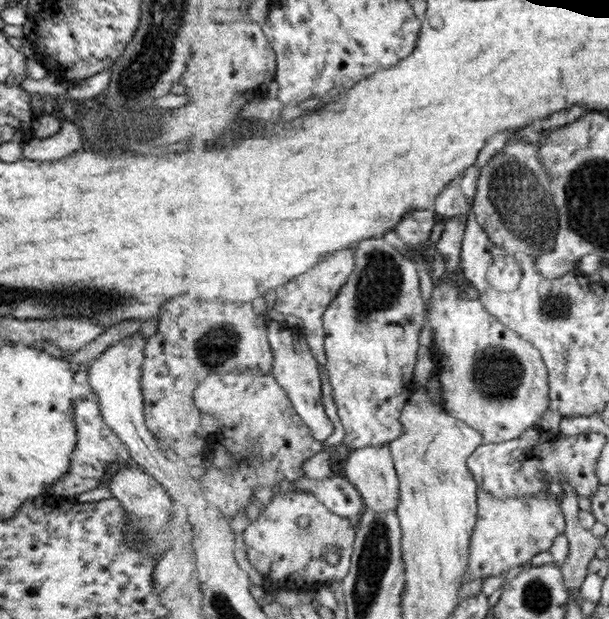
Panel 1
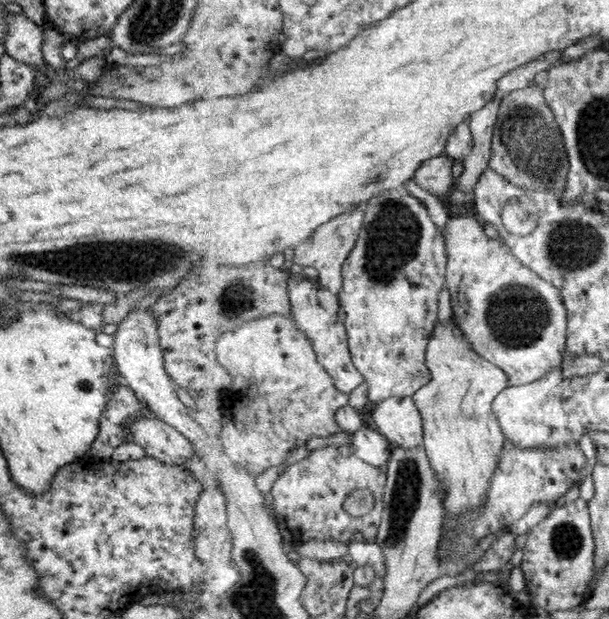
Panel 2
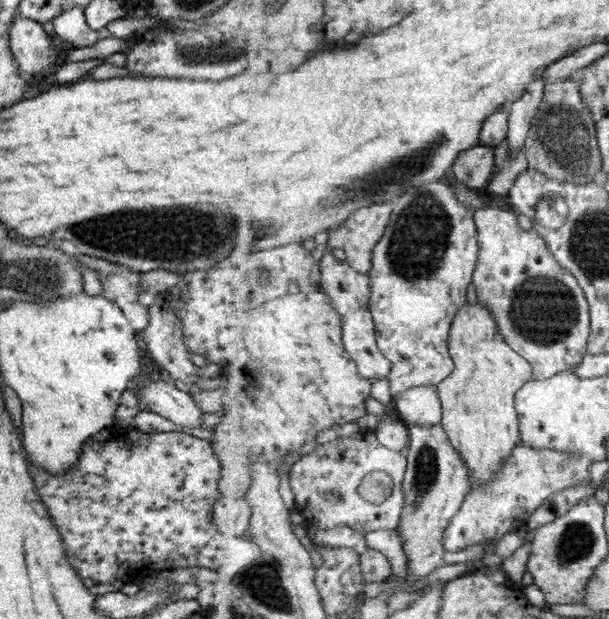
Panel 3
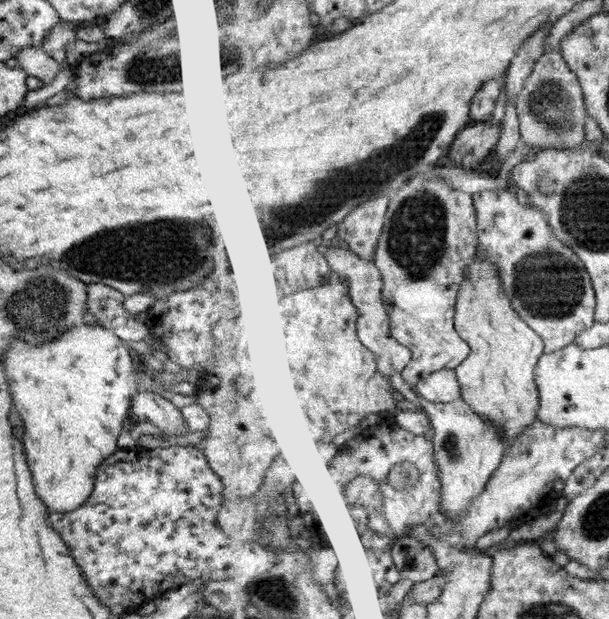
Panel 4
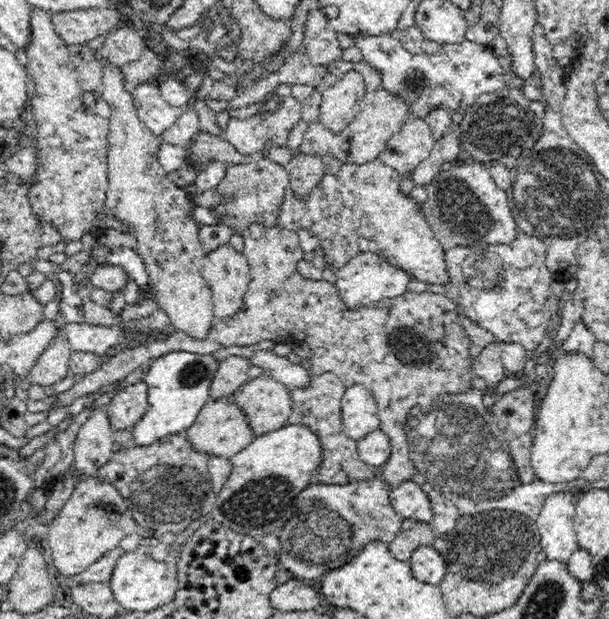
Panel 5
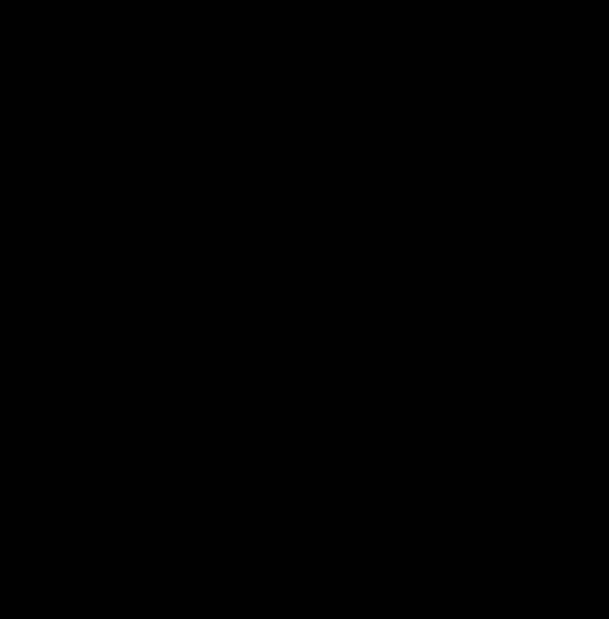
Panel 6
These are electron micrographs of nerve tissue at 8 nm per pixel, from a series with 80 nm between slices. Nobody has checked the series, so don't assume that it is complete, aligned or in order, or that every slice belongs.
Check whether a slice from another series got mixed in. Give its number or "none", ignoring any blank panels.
5

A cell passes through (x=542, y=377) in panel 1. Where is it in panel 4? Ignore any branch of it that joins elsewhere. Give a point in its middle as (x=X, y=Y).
(x=550, y=286)

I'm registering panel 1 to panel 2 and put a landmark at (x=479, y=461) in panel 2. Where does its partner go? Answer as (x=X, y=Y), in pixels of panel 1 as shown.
(x=449, y=516)

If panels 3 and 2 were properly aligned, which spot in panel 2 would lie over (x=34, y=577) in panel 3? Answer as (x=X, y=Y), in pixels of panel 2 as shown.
(x=20, y=610)

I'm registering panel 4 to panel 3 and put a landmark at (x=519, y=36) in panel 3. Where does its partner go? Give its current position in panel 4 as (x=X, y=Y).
(x=505, y=12)

